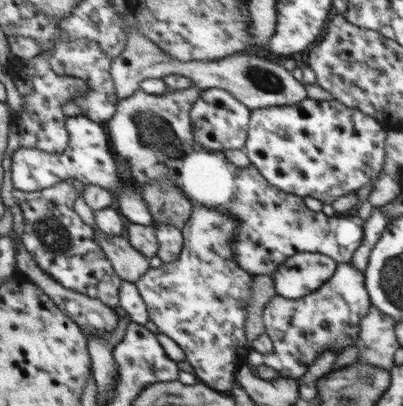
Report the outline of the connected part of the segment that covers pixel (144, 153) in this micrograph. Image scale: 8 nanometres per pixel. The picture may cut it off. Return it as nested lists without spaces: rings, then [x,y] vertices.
[[[191,86],[182,90],[170,89],[167,94],[163,95],[149,94],[148,92],[144,92],[139,89],[137,92],[133,93],[133,95],[119,99],[116,105],[116,113],[110,120],[108,120],[108,141],[111,144],[112,151],[116,155],[123,157],[123,159],[129,163],[129,169],[131,169],[133,172],[131,179],[133,179],[133,182],[137,183],[136,187],[143,189],[146,185],[145,183],[149,183],[152,180],[161,182],[164,178],[166,178],[167,180],[172,180],[173,183],[175,183],[174,185],[185,195],[186,199],[189,199],[189,202],[192,204],[192,206],[201,205],[207,207],[208,209],[222,212],[223,214],[230,213],[231,216],[235,217],[235,219],[239,221],[239,224],[237,224],[237,230],[235,230],[235,238],[233,238],[233,242],[231,242],[231,247],[233,247],[233,255],[235,255],[236,263],[239,264],[240,269],[243,269],[251,276],[272,274],[278,270],[278,266],[281,263],[284,263],[289,257],[294,256],[296,252],[320,253],[325,255],[327,259],[334,261],[336,264],[352,262],[353,254],[363,239],[363,229],[365,225],[365,222],[354,211],[333,217],[324,215],[322,212],[315,213],[315,211],[311,211],[311,209],[308,209],[305,206],[303,198],[284,193],[283,191],[275,188],[273,185],[270,185],[271,183],[267,182],[253,165],[245,168],[236,167],[236,165],[232,164],[232,161],[225,156],[225,153],[221,151],[211,151],[205,147],[202,147],[199,143],[196,143],[196,139],[194,139],[195,128],[192,125],[193,121],[191,118],[191,109],[192,106],[195,105],[196,101],[201,97],[201,93],[204,93],[201,87],[195,86]]]

